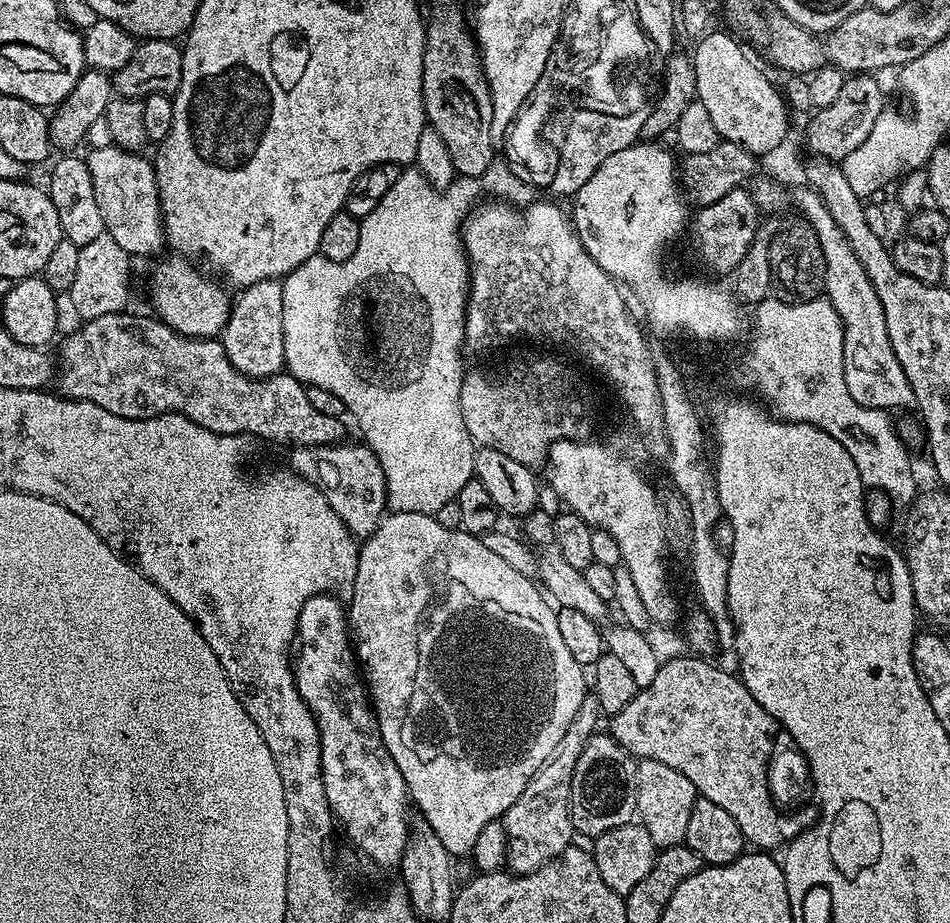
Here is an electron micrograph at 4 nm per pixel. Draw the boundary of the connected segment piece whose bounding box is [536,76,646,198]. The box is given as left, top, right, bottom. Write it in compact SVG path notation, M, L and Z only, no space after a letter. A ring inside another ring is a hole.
M574 76L572 84L556 84L560 86L560 92L550 108L550 112L540 122L538 142L552 142L552 148L560 152L556 160L556 170L552 180L548 182L549 193L556 196L575 197L576 191L606 162L606 158L616 156L618 150L626 150L631 144L641 139L640 131L646 126L646 120L642 118L610 118L610 116L598 116L594 110L588 108L586 94L582 88L582 82Z

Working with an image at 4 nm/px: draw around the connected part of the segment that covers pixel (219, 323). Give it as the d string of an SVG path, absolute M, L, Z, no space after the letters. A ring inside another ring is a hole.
M164 260L152 272L152 304L156 307L155 315L166 326L170 326L183 336L203 336L216 338L227 326L230 309L230 296L227 296L212 280L207 280L188 260Z

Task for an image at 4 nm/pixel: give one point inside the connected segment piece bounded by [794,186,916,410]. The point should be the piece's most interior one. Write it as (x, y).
(872, 373)

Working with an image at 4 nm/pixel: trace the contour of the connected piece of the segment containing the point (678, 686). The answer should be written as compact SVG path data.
M687 655L676 656L673 660L665 659L661 663L658 674L654 674L654 682L650 682L648 688L639 689L635 698L617 716L611 717L610 735L627 750L629 756L666 762L666 766L678 770L678 774L686 774L703 799L714 802L714 806L722 806L722 810L726 810L730 818L738 822L738 830L742 830L745 841L753 849L779 849L785 843L784 828L780 825L782 812L768 790L767 778L778 725L752 697L752 692L746 690L739 675L731 676L715 668L711 659Z

